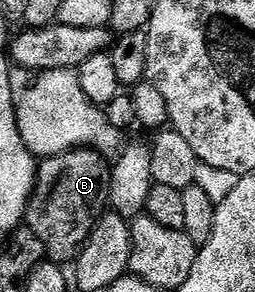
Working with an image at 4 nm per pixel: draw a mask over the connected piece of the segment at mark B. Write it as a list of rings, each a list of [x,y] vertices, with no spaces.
[[[75,147],[73,151],[45,156],[37,164],[34,191],[26,206],[24,223],[36,233],[40,245],[44,245],[47,260],[69,264],[86,244],[98,220],[107,214],[111,164],[106,159],[103,152]]]

